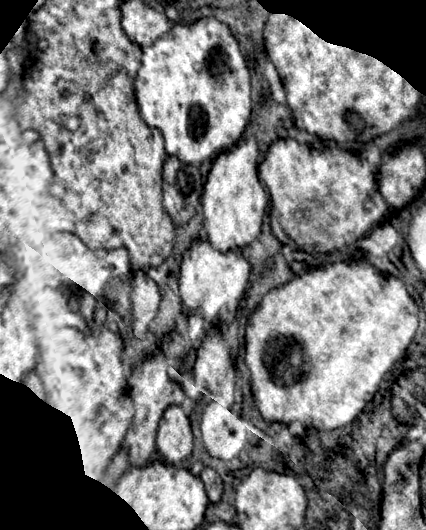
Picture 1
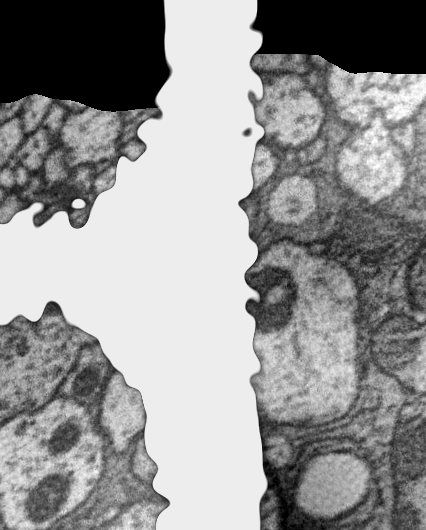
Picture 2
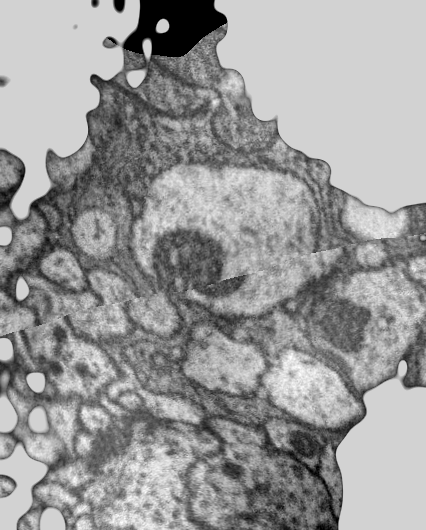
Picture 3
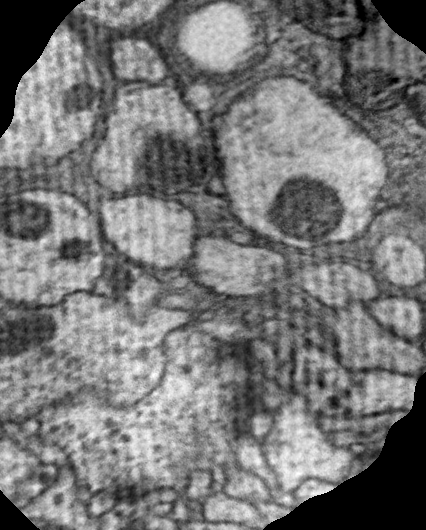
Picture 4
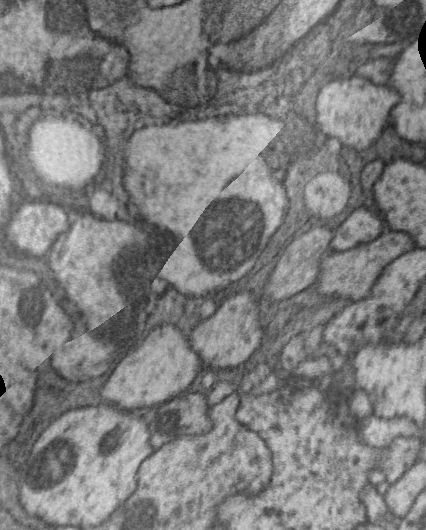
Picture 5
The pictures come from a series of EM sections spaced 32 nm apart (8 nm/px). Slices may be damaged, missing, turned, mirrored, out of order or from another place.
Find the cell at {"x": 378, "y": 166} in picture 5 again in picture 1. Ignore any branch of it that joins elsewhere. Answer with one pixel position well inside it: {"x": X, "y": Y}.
{"x": 213, "y": 484}

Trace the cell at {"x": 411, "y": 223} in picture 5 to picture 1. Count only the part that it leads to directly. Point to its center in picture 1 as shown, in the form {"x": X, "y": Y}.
{"x": 165, "y": 500}

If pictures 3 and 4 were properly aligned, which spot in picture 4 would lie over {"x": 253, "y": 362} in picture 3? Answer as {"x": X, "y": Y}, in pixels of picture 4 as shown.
{"x": 207, "y": 246}

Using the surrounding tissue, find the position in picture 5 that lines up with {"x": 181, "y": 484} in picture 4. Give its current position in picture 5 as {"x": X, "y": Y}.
{"x": 361, "y": 513}

